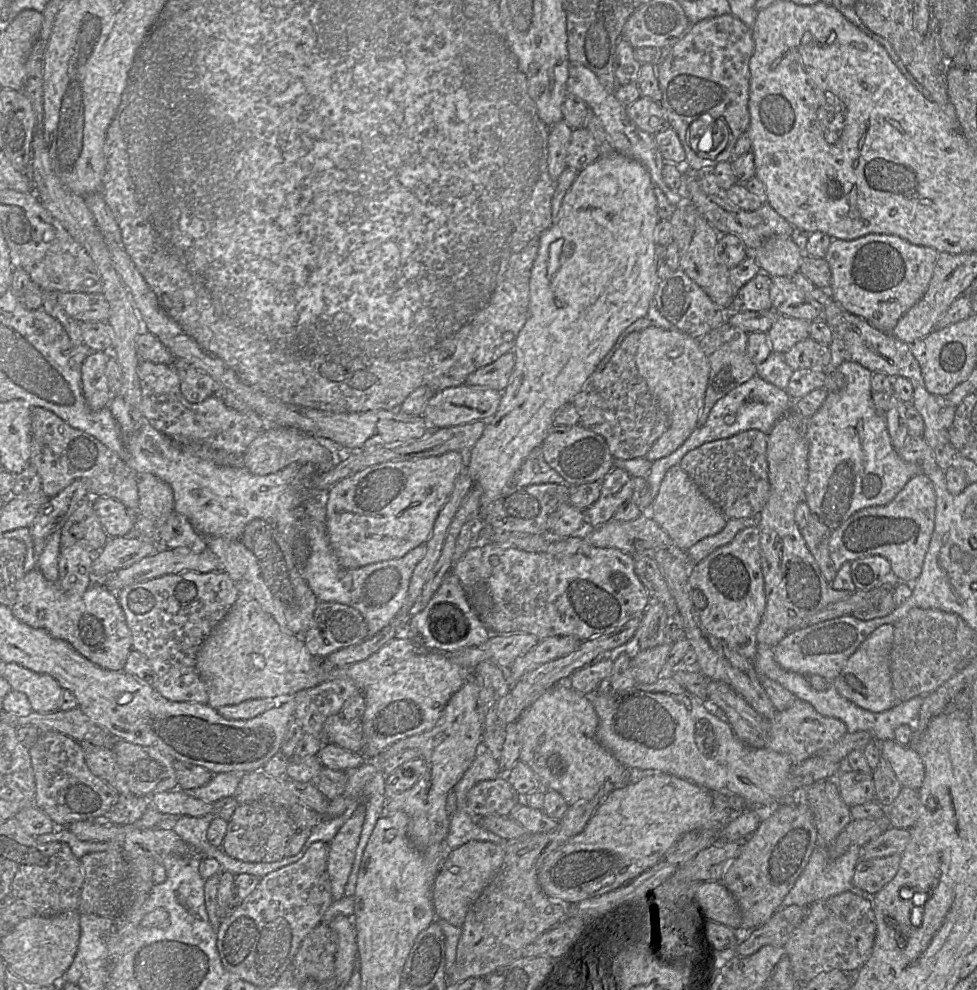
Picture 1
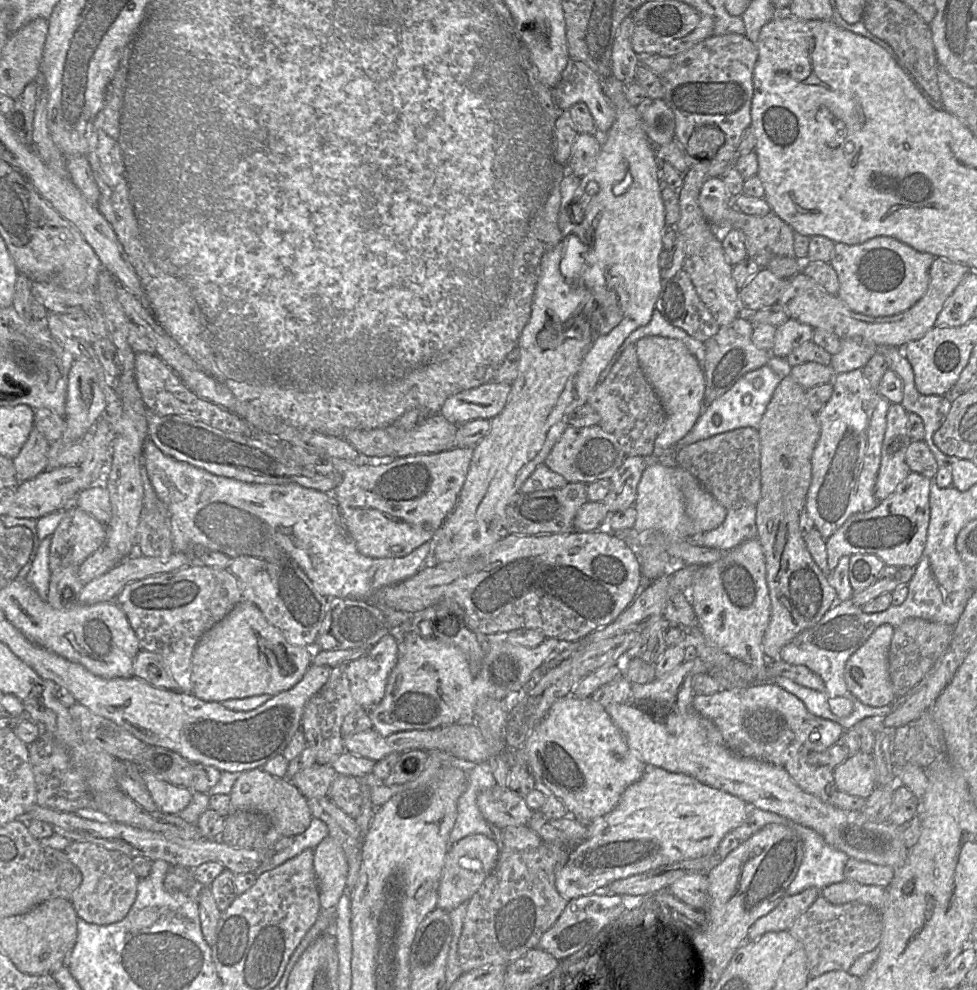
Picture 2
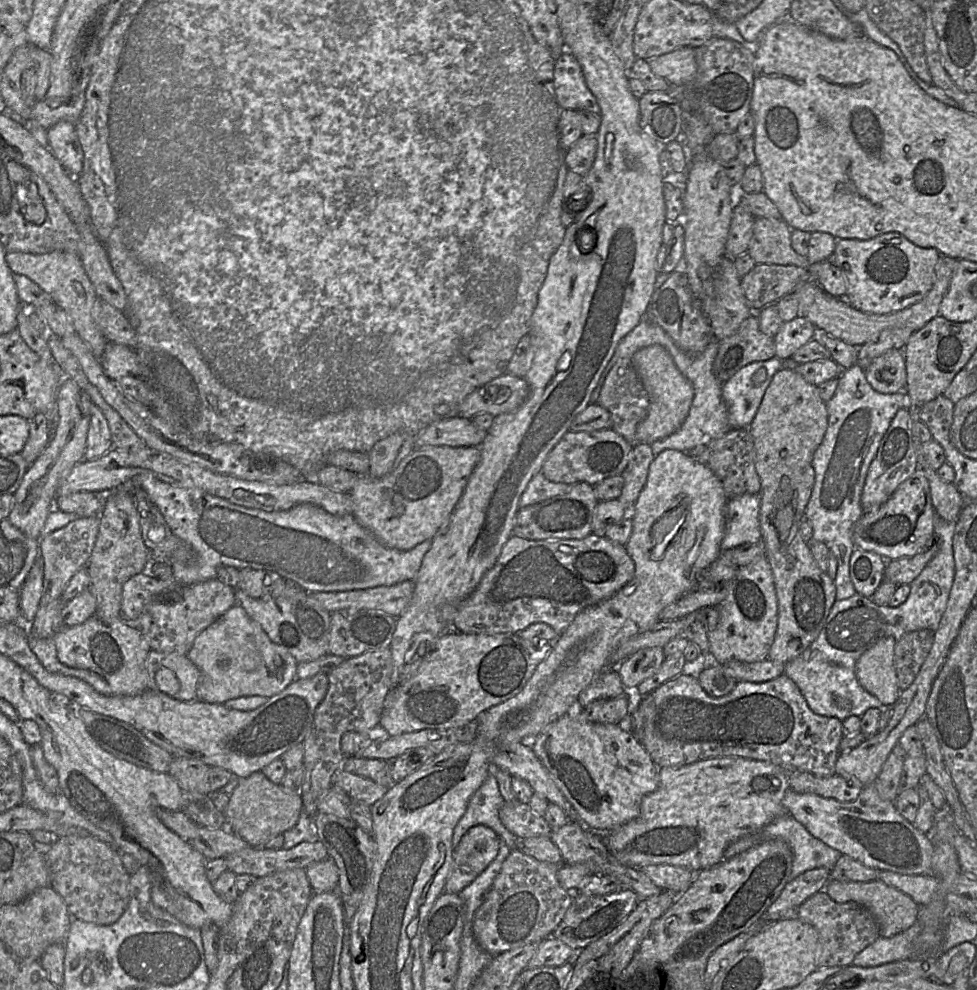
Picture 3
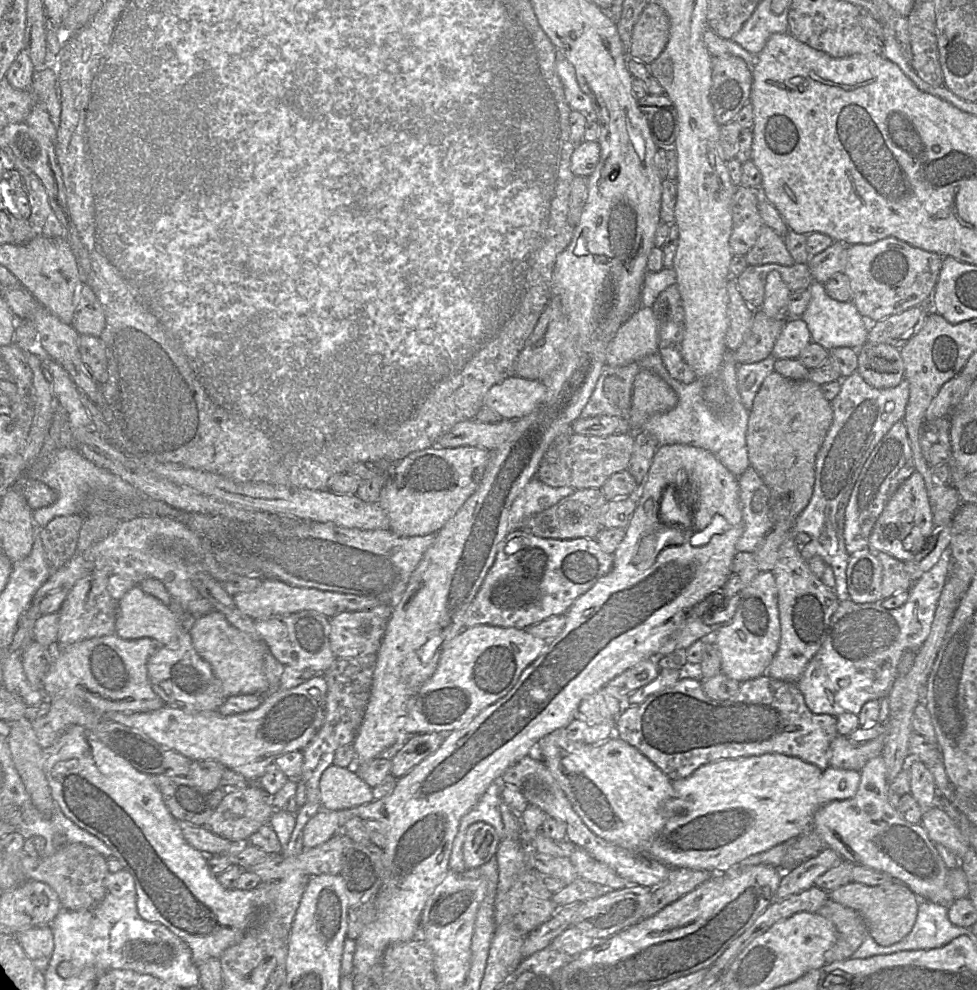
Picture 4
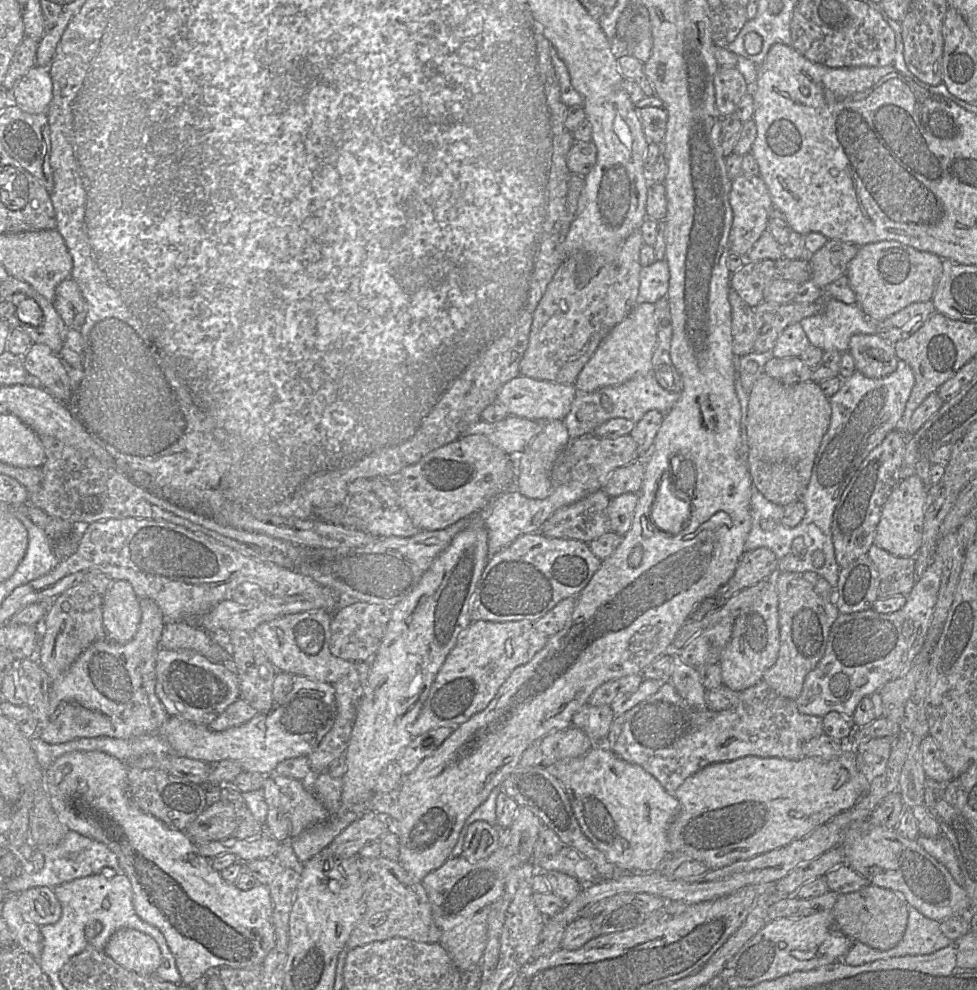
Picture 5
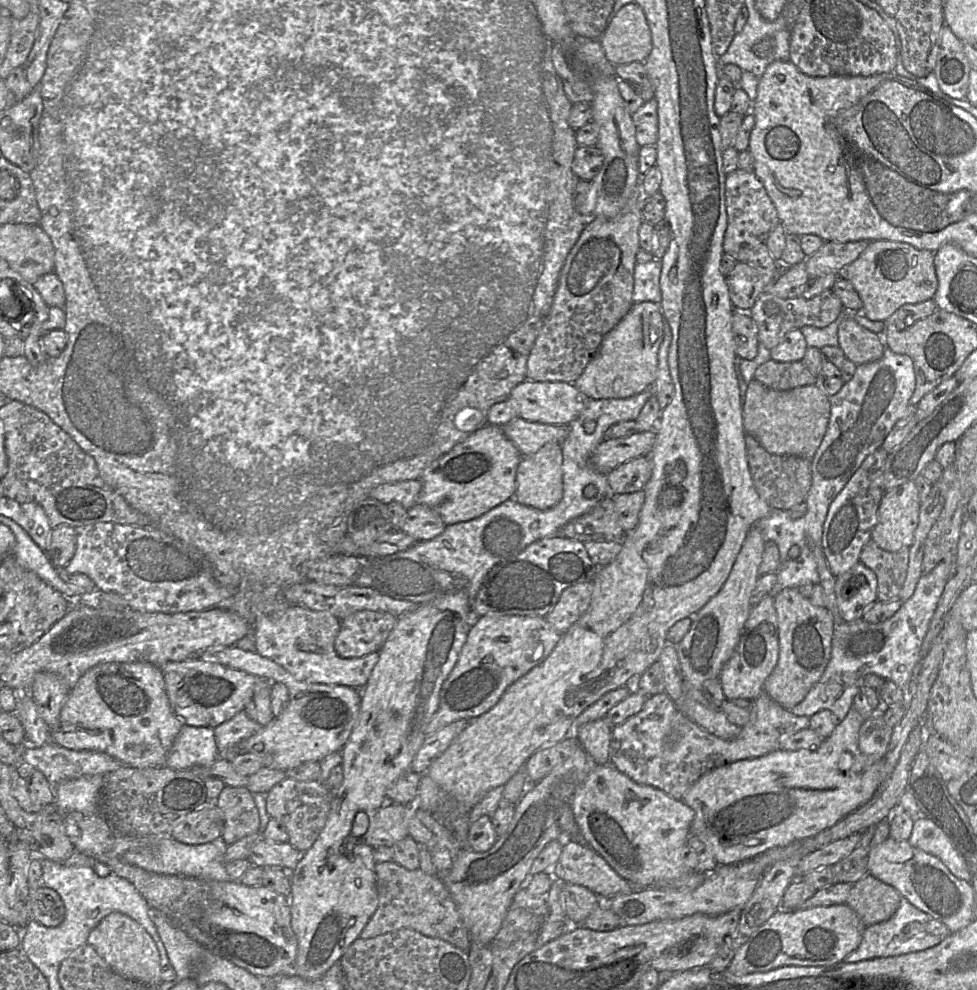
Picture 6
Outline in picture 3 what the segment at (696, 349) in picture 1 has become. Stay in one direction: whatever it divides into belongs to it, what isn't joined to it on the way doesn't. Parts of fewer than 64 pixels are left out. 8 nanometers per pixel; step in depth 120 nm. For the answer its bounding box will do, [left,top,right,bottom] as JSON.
[632,345,694,446]

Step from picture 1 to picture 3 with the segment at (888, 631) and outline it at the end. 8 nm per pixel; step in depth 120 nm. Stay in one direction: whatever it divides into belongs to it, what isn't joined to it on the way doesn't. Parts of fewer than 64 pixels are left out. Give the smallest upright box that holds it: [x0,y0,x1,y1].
[855,637,900,707]

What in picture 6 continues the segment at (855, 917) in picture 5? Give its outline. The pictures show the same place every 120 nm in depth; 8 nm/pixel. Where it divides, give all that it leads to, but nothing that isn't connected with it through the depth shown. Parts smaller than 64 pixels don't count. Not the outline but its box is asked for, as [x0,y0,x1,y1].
[846,874,902,927]

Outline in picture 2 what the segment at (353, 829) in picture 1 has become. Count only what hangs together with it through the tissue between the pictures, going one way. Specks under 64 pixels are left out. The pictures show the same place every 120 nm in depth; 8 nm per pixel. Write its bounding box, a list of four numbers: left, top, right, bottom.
[313,837,348,909]

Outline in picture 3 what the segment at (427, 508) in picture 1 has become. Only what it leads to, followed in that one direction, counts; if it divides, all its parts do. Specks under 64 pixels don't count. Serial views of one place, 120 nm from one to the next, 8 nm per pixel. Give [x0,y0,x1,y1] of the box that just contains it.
[349,446,481,551]

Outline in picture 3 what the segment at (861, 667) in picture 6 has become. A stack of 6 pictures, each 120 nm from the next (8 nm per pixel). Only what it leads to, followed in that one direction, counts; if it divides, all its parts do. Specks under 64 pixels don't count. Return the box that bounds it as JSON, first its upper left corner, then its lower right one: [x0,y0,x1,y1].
[784,513,956,722]

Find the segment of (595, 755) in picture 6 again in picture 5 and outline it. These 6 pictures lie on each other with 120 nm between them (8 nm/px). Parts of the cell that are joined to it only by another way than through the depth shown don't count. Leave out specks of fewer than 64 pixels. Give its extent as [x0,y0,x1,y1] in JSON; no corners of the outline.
[572,703,614,745]

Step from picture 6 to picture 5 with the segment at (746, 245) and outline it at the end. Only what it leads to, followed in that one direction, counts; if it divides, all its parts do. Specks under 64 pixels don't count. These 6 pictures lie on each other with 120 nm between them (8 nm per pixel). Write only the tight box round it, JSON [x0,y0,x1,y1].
[728,174,773,256]

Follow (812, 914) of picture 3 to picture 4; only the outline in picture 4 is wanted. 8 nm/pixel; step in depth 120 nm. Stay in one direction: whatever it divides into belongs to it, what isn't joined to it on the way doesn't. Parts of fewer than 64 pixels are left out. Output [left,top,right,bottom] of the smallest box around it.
[817,898,869,963]

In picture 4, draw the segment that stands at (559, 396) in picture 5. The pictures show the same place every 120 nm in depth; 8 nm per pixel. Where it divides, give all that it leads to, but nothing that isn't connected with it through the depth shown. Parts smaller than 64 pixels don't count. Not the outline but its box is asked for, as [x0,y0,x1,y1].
[483,375,546,421]

